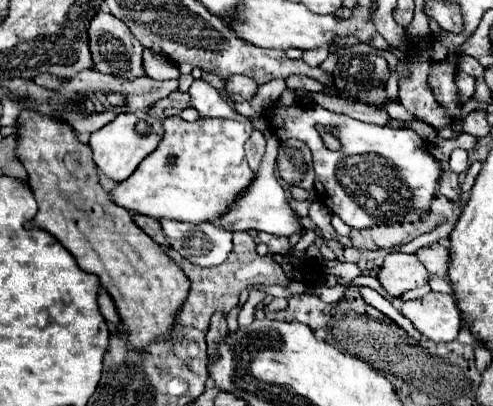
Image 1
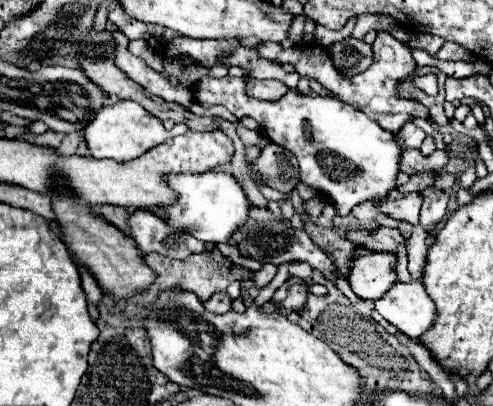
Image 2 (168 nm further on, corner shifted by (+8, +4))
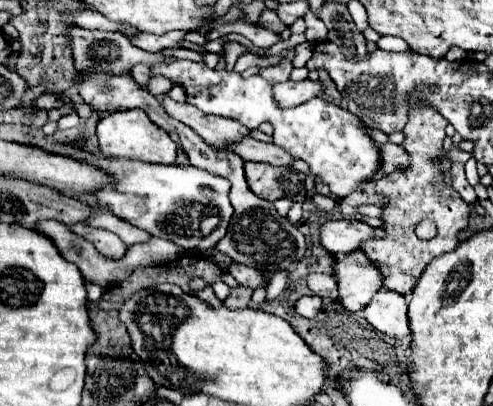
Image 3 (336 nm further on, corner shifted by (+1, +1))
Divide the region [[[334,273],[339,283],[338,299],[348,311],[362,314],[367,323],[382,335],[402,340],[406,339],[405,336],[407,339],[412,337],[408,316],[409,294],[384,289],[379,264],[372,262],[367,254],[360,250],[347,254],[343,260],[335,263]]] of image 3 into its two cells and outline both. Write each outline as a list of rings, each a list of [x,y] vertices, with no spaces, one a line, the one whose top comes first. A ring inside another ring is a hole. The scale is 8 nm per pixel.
[[[360,250],[336,262],[334,273],[339,283],[340,304],[353,313],[362,314],[372,296],[384,289],[384,277],[379,264],[372,262]]]
[[[382,289],[372,296],[363,309],[362,316],[374,330],[393,338],[405,340],[412,337],[408,307],[409,294]]]

